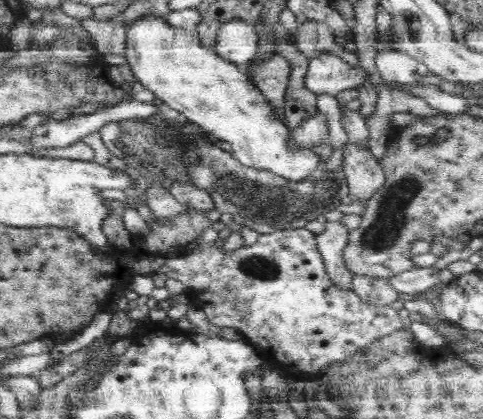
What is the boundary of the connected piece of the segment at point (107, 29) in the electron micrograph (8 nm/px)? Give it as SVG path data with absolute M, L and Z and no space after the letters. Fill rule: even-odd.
M84 19L81 20L81 25L88 31L90 43L100 56L104 53L125 56L127 28L122 25L122 20Z

